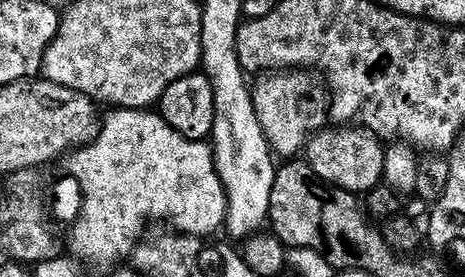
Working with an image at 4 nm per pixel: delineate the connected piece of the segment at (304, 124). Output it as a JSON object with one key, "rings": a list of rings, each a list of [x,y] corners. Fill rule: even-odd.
{"rings":[[[284,69],[269,74],[256,91],[251,92],[252,104],[258,121],[268,138],[268,146],[277,156],[296,157],[308,146],[308,140],[318,131],[323,131],[330,123],[330,95],[325,84],[315,79],[315,74],[304,69]]]}

